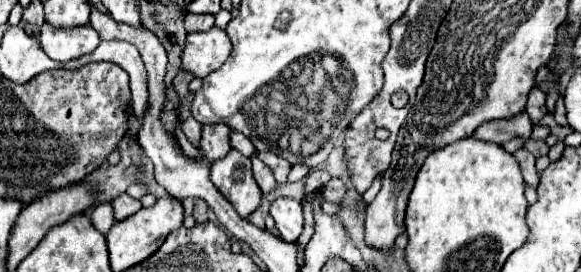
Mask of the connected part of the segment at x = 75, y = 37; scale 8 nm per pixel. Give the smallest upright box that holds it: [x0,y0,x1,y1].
[40,25,100,61]

